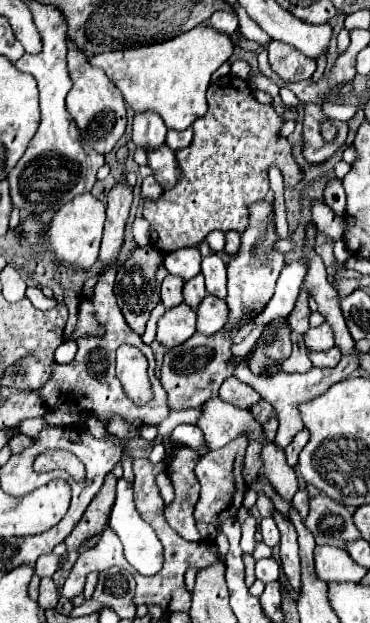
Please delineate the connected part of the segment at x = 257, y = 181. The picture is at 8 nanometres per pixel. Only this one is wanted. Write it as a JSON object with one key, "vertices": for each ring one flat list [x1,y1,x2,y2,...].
{"vertices":[[226,75,220,77,216,83,210,83,208,87,208,113,204,119,198,119,194,129,194,139,186,149,180,149,176,153,176,159,182,169,180,183,164,193,158,201,146,201,144,203,144,219,150,223,150,241,152,247,158,251,176,251,182,247,194,247,190,241,204,241,208,233,212,231,238,231,242,233,248,225,248,207,256,201,262,201,270,189,268,181,268,169,272,165,280,167,286,187,296,187,304,179,304,169,294,161,290,153,290,143,280,135,282,119,276,115,272,105,262,105,252,95,246,81,238,79,238,89,234,87,234,77]]}

